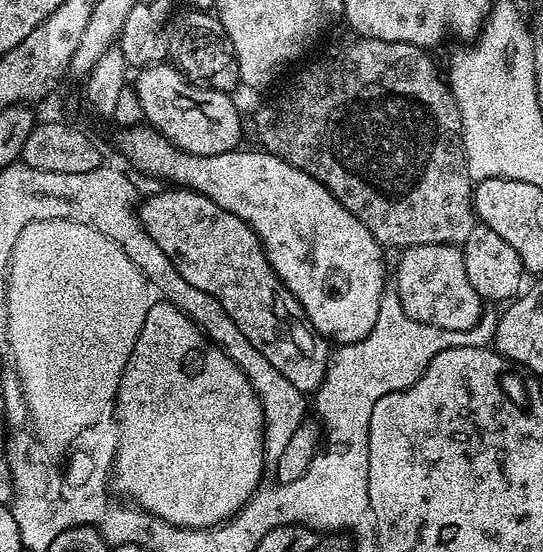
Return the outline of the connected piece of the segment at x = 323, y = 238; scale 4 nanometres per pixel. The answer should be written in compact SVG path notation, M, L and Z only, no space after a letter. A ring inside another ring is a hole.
M147 124L129 126L119 133L120 150L128 157L130 165L137 166L135 169L139 173L161 179L165 183L170 182L168 184L176 188L194 190L197 194L214 200L218 208L226 208L226 212L238 216L238 220L245 222L260 237L264 255L270 260L276 277L298 300L298 304L304 309L304 317L317 334L321 334L332 344L357 342L370 336L370 328L374 328L378 320L380 297L386 289L386 250L370 232L370 228L366 228L366 224L362 224L358 216L348 211L321 182L263 148L237 148L218 156L194 156L185 150L179 150L173 142L166 140Z

